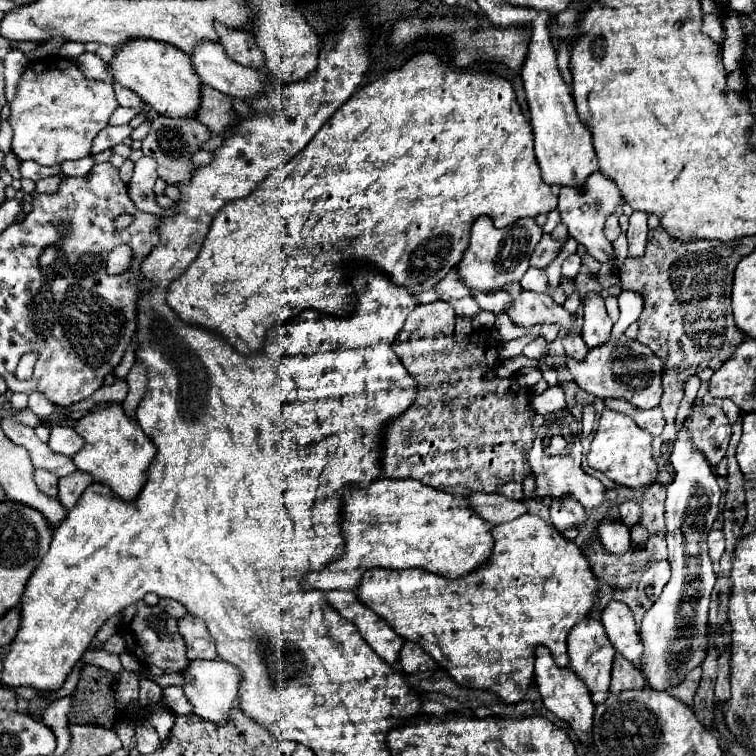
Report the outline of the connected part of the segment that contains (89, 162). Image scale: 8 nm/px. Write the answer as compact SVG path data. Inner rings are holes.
M85 157L85 159L77 159L77 161L67 161L61 165L61 171L63 175L69 175L69 177L81 177L81 175L87 175L93 167L93 157Z

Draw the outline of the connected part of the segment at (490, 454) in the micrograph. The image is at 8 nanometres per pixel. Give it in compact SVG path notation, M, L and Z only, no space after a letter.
M453 309L453 333L449 335L437 335L437 337L423 337L423 339L409 339L409 341L395 341L393 343L393 349L397 353L397 357L401 359L401 363L405 365L405 369L417 379L419 383L419 393L417 393L417 399L415 403L399 417L399 421L393 421L395 427L387 427L385 431L385 439L383 439L383 449L381 449L381 473L389 479L415 479L415 481L421 481L425 485L431 485L431 487L437 487L439 491L445 491L445 493L453 493L453 495L465 495L465 493L495 493L501 485L509 483L509 481L517 481L521 483L525 477L527 477L527 471L529 471L529 449L531 449L531 441L533 441L533 429L531 429L531 417L535 415L533 409L531 409L531 393L521 387L517 383L515 377L509 377L509 379L485 379L485 373L487 371L493 371L499 363L499 343L489 335L489 331L477 331L477 333L471 333L465 341L457 341L455 339L455 322L456 314Z

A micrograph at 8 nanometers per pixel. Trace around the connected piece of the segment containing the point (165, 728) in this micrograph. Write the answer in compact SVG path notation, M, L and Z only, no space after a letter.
M155 705L153 711L151 711L151 715L149 715L149 721L157 729L161 743L165 743L165 739L169 739L169 733L173 729L173 715L169 711L165 711L163 707Z

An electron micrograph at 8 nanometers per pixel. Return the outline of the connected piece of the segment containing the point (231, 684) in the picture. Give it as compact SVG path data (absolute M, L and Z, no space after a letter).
M193 661L189 665L189 669L183 671L185 677L185 685L183 691L189 699L189 703L193 705L195 713L215 725L227 725L229 723L229 715L237 705L239 699L239 683L241 683L241 671L235 669L231 663L225 661Z

